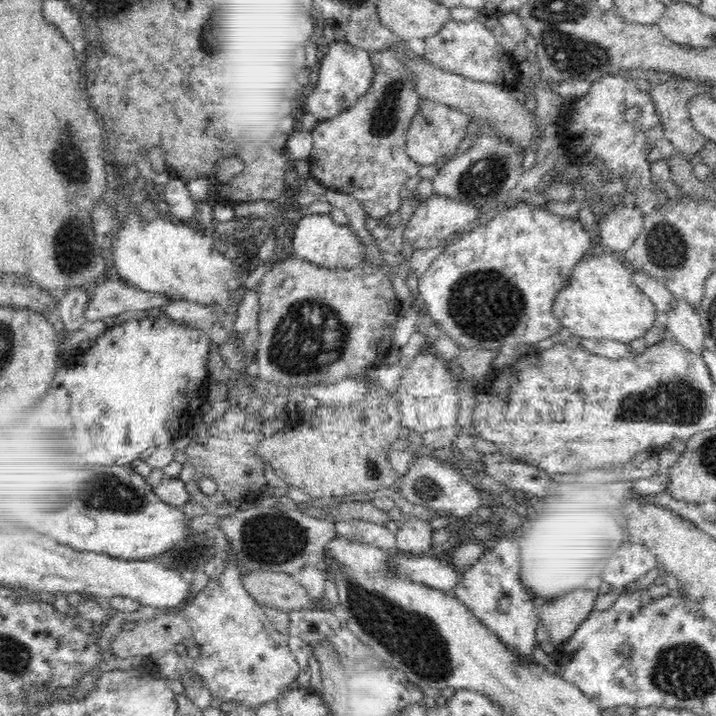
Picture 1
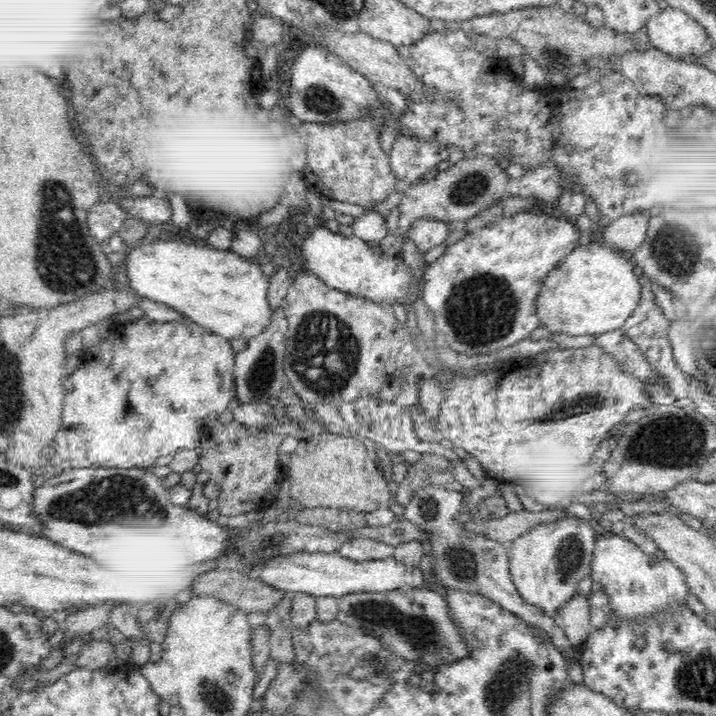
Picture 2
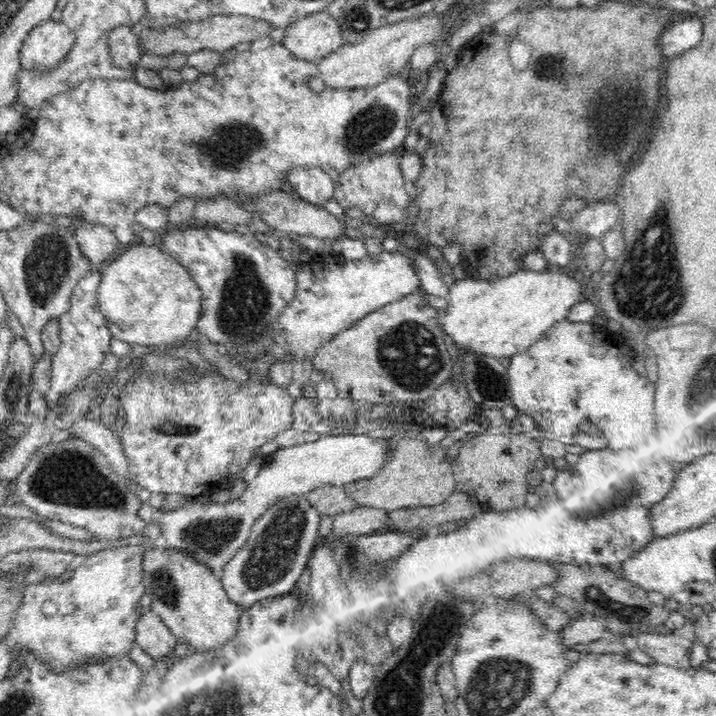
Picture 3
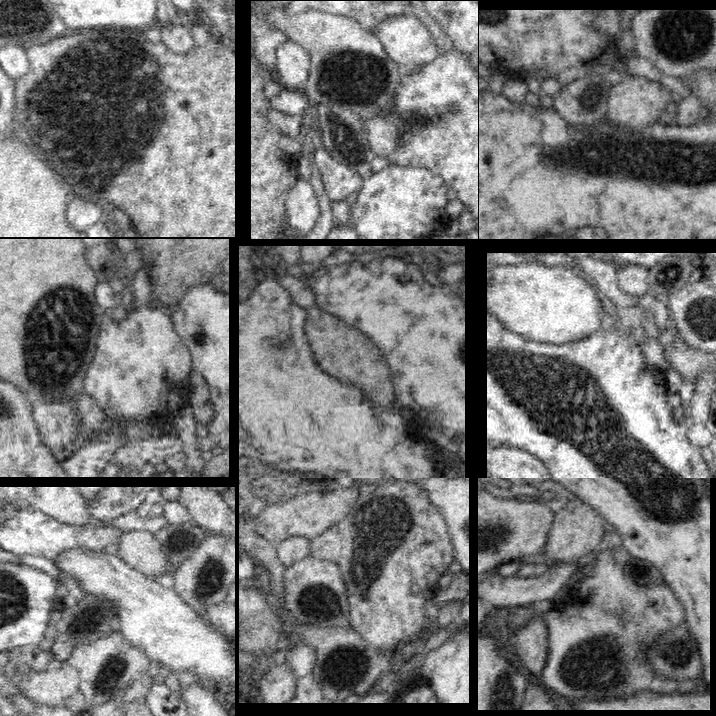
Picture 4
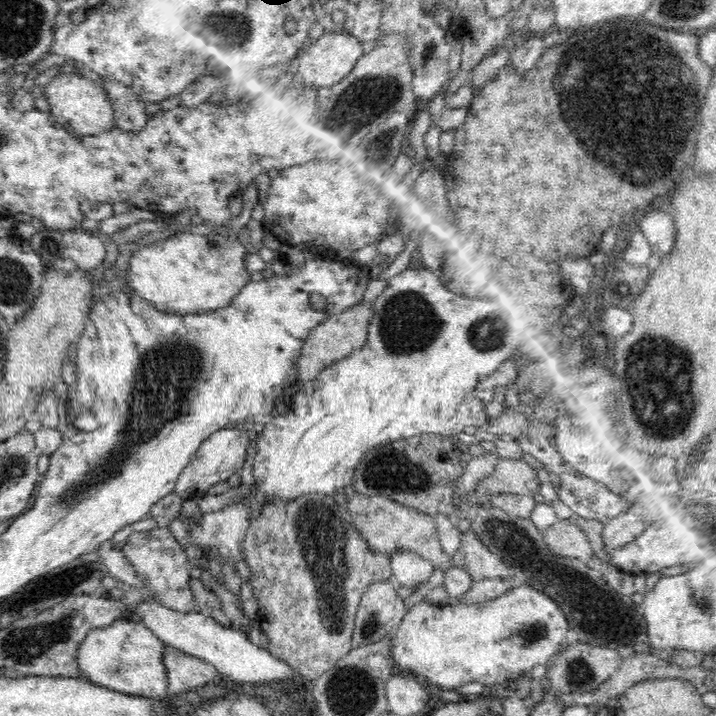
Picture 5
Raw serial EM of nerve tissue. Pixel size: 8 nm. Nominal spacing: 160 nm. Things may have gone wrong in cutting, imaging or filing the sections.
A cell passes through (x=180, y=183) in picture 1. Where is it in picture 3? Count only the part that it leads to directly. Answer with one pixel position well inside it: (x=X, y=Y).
(x=594, y=219)

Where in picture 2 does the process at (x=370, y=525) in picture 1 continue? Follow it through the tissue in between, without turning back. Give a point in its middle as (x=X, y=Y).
(x=364, y=549)

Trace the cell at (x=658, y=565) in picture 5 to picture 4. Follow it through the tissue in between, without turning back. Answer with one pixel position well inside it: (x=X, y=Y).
(x=32, y=533)

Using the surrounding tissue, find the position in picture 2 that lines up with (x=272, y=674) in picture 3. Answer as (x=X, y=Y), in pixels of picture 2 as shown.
(x=453, y=669)

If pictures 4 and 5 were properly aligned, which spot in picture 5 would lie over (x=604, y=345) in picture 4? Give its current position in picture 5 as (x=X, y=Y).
(x=119, y=314)

